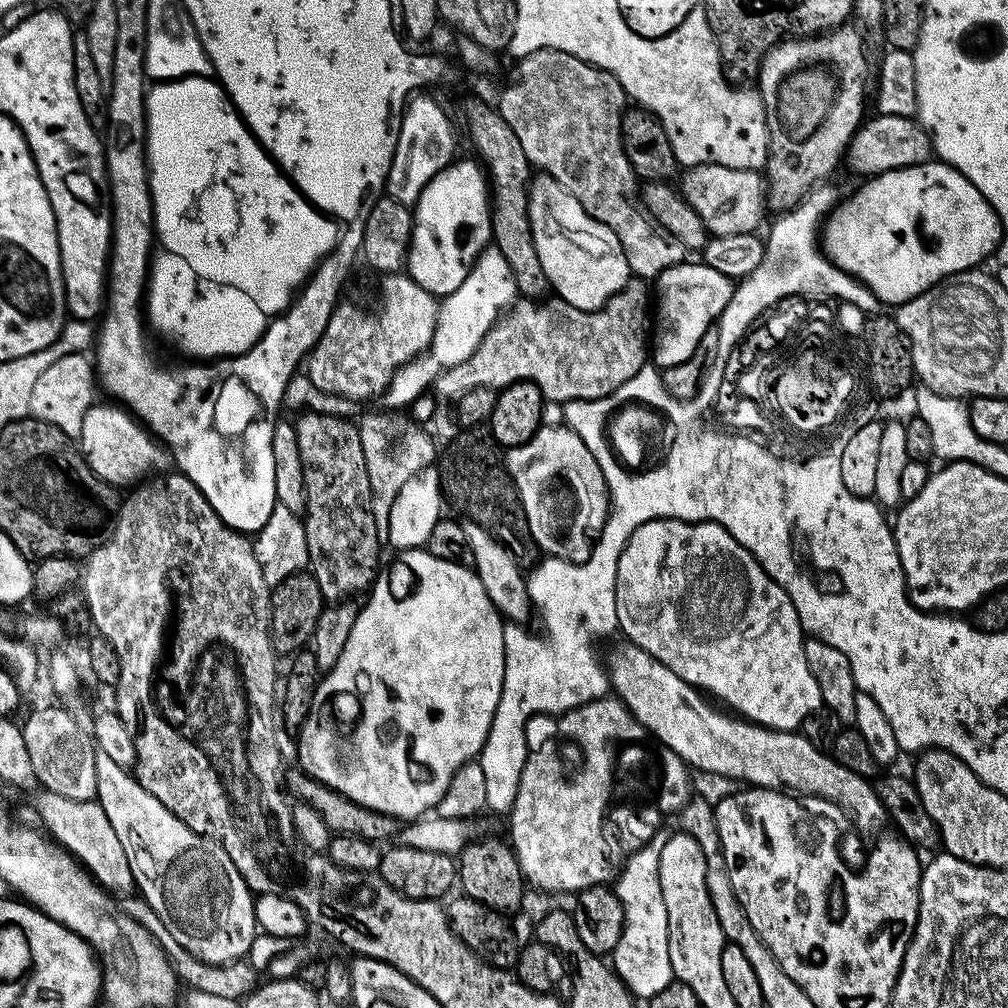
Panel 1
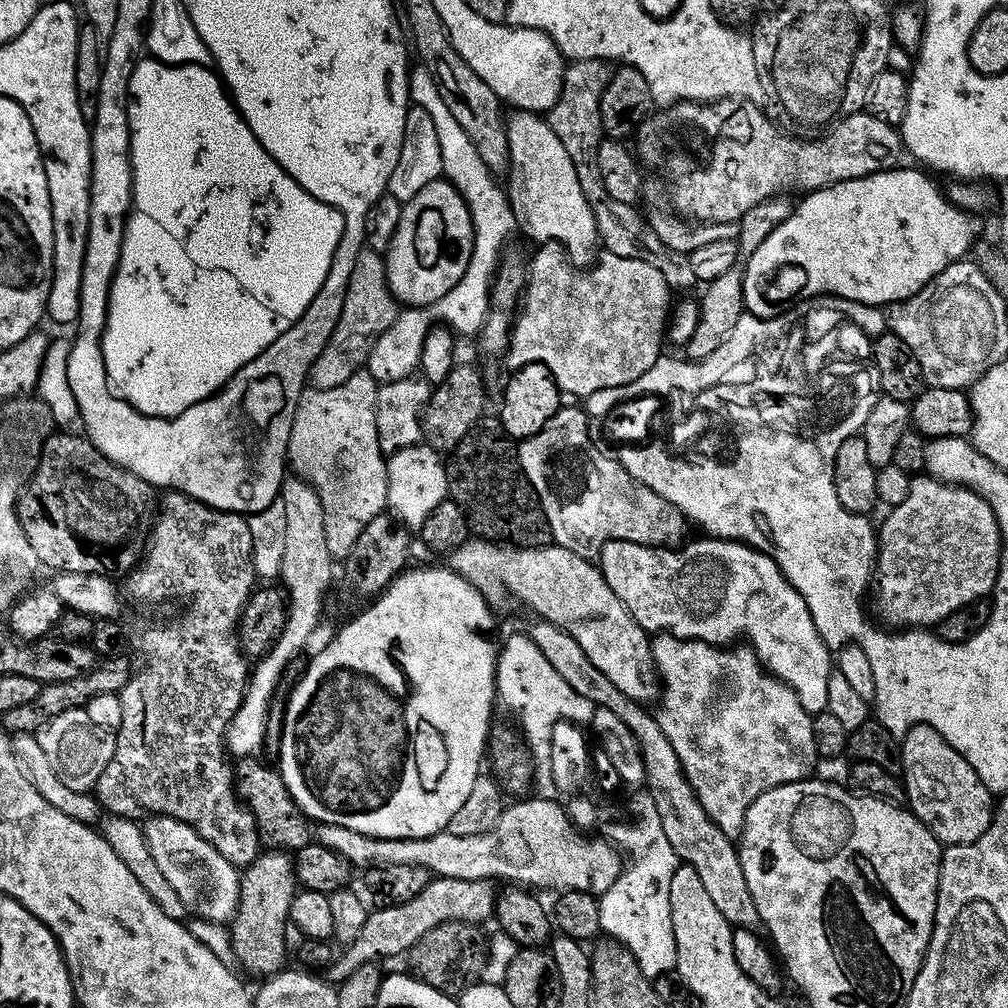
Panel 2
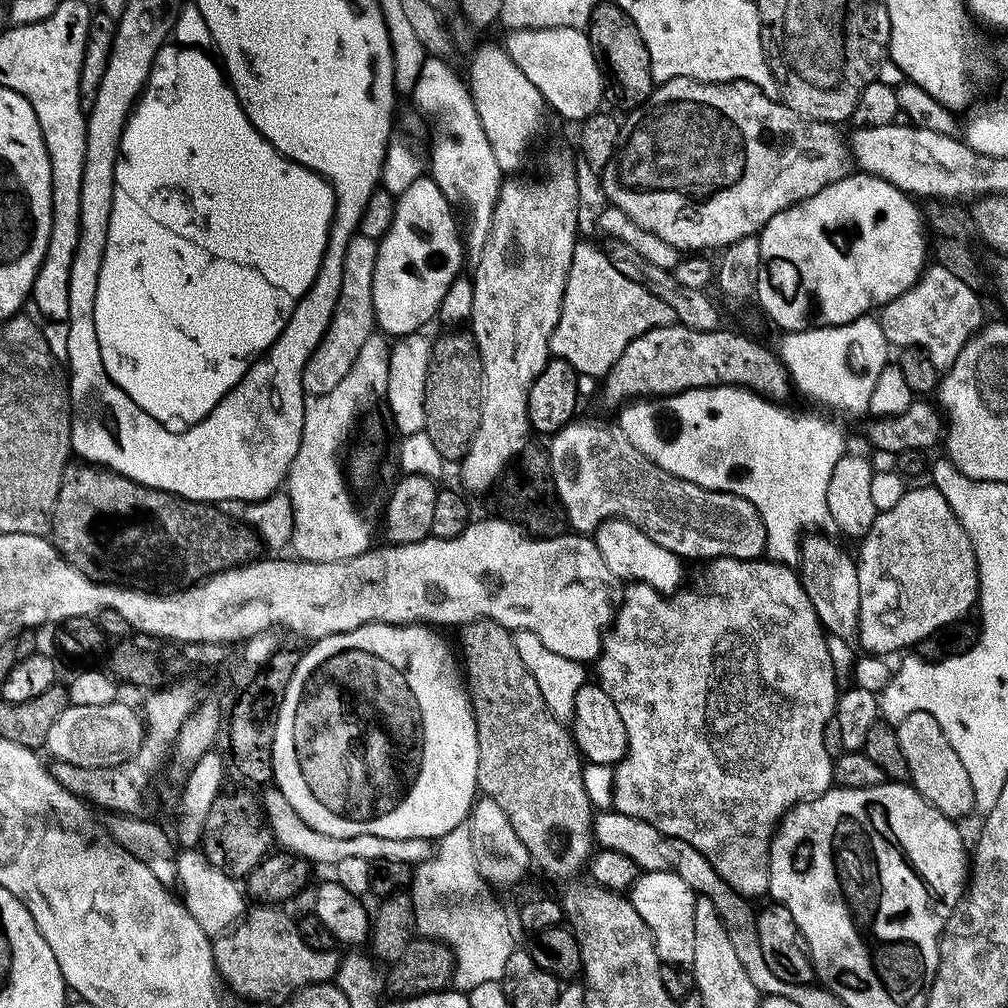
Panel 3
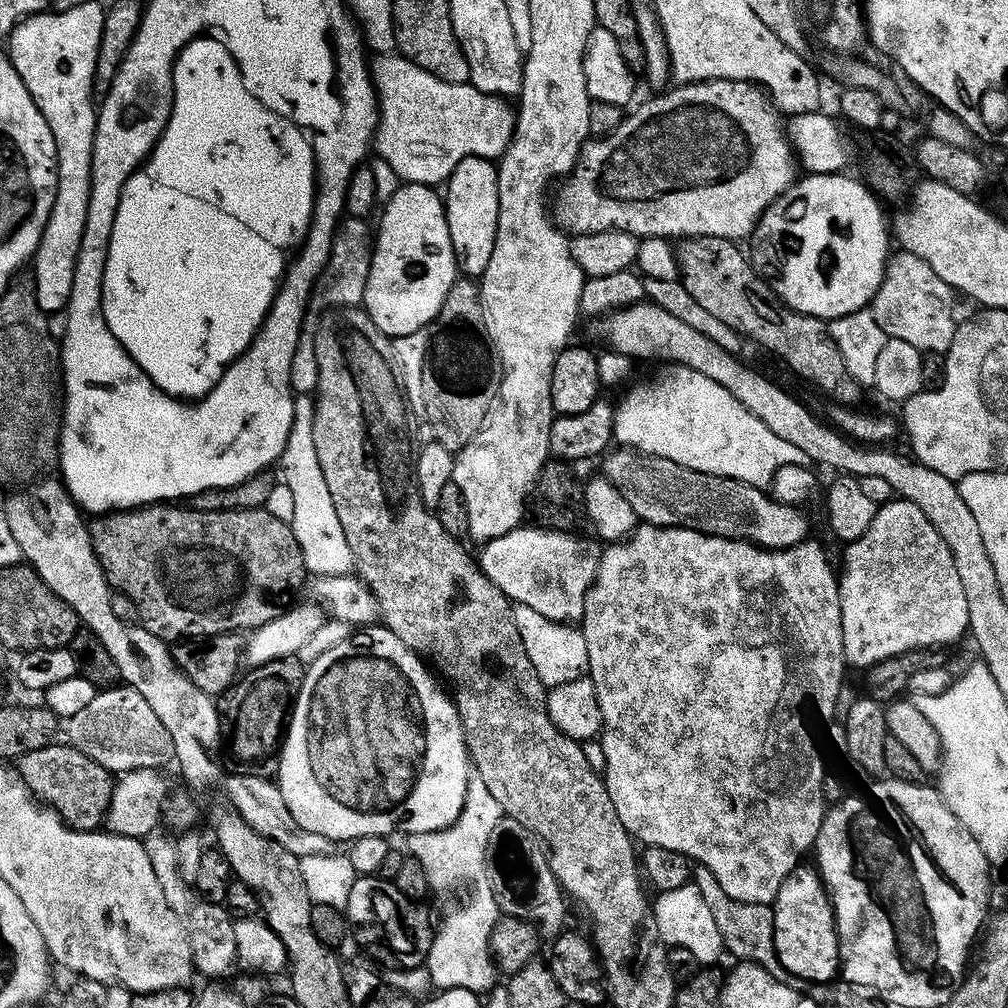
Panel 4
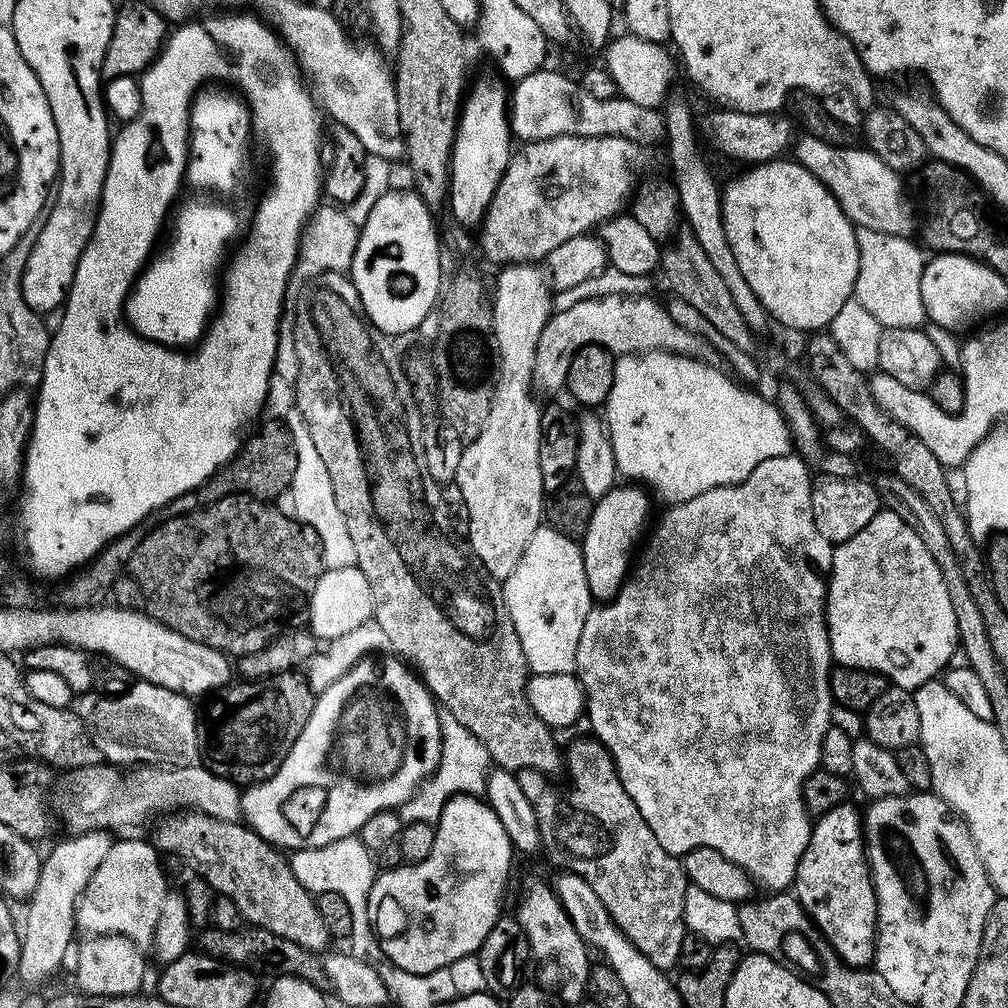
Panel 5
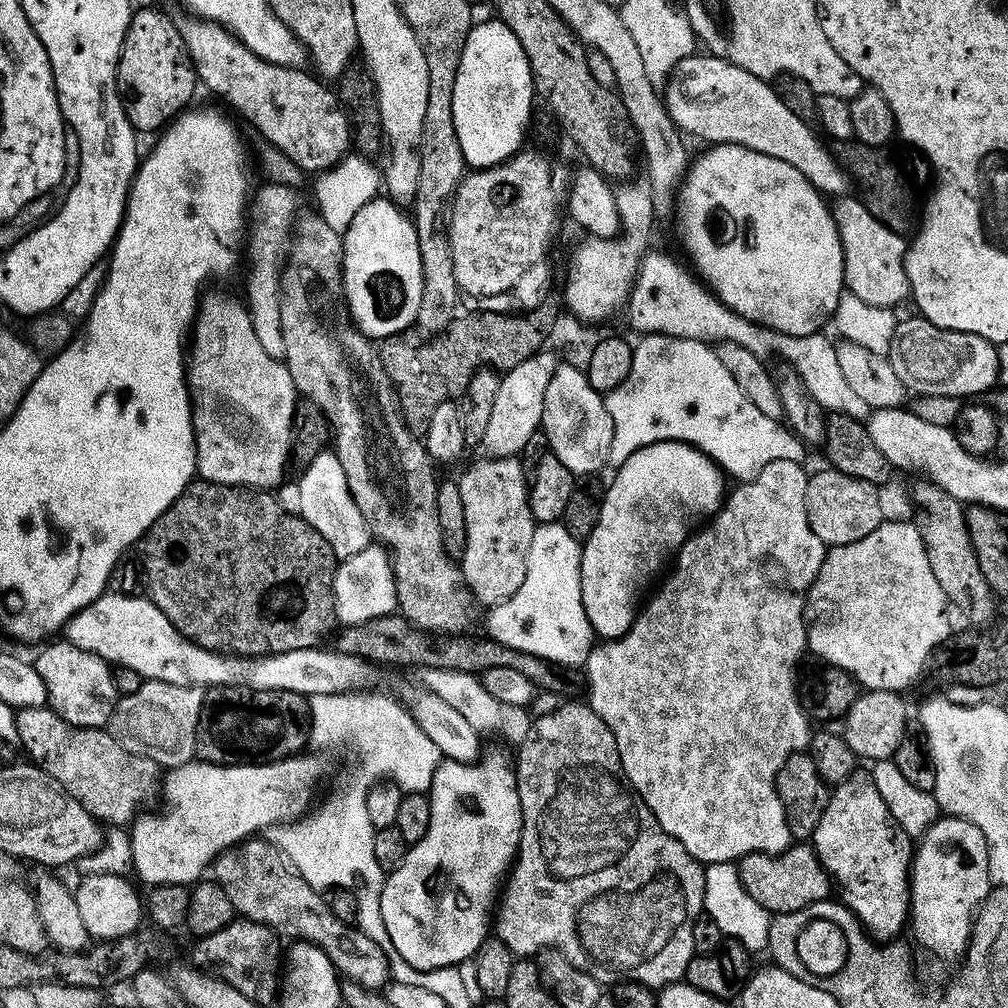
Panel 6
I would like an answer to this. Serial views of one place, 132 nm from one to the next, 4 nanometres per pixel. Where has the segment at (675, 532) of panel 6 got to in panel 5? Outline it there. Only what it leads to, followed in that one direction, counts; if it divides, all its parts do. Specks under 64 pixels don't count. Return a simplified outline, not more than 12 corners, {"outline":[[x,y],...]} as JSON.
{"outline":[[640,486],[595,501],[582,541],[597,601],[615,598],[648,520]]}

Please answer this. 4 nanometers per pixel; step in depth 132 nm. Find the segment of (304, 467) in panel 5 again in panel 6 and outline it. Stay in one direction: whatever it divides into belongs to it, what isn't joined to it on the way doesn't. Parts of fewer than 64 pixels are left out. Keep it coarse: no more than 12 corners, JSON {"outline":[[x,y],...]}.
{"outline":[[335,451],[300,474],[298,515],[345,560],[368,523]]}

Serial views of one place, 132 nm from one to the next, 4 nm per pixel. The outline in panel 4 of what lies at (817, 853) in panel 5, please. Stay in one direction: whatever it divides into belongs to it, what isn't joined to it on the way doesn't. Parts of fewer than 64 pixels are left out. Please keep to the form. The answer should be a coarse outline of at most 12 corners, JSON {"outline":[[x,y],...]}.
{"outline":[[815,867],[770,905],[779,967],[812,984],[840,972],[836,915]]}

